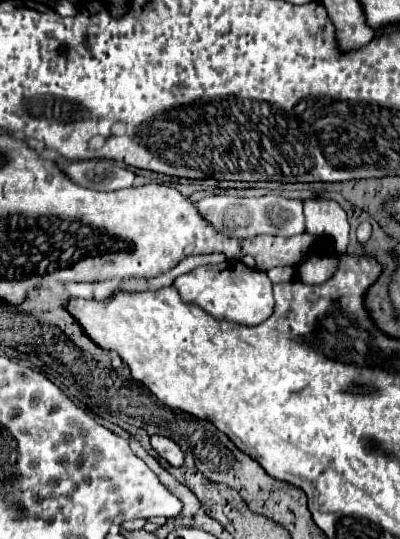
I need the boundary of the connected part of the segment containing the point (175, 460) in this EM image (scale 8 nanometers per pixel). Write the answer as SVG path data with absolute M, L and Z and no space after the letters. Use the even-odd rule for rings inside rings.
M155 434L155 436L151 436L151 446L171 466L181 466L183 464L183 452L181 452L179 444L175 444L171 438Z

